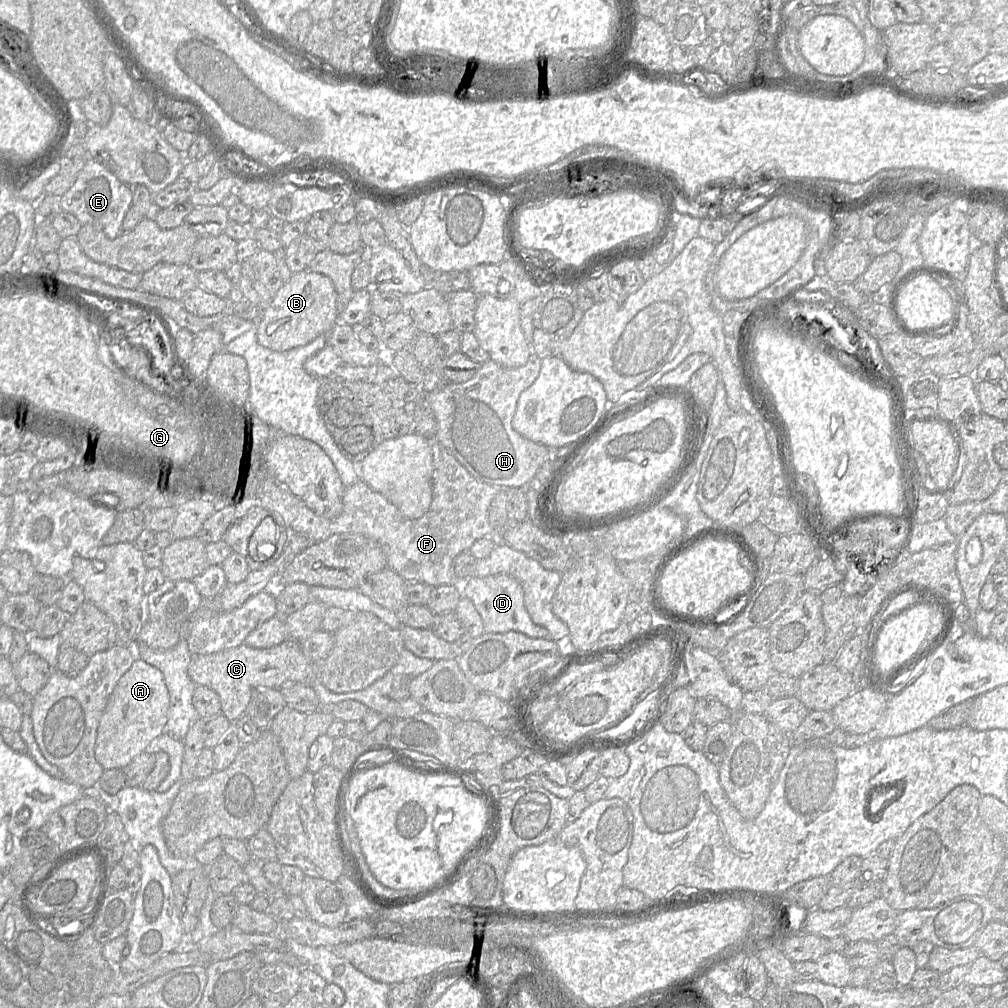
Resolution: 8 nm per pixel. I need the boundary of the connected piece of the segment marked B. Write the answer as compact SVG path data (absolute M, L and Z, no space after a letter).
M305 269L293 273L291 278L283 283L274 298L263 307L257 322L257 339L262 346L270 350L287 351L306 345L319 335L326 335L337 322L337 292L332 280L324 274Z

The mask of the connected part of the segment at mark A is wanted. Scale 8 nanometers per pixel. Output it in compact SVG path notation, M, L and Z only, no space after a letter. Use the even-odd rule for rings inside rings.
M136 657L130 669L115 686L100 719L95 743L95 757L104 770L125 769L142 752L152 749L156 739L166 732L169 692L162 671Z

